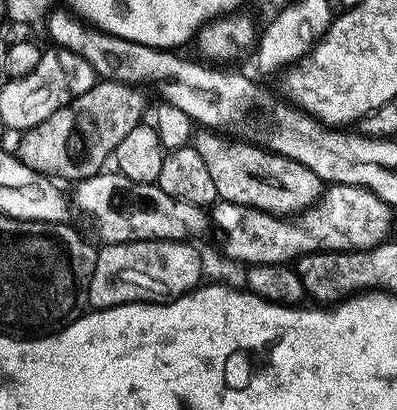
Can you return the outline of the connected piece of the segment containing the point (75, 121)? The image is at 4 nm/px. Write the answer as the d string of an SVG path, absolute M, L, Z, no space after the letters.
M98 80L88 92L78 98L74 98L66 106L61 107L58 111L52 113L52 116L44 120L43 123L31 130L25 131L21 135L22 138L16 147L18 159L28 168L32 168L37 174L45 174L51 179L58 178L74 178L73 180L81 180L83 178L91 178L94 174L103 173L102 166L107 161L111 161L114 150L123 140L124 136L131 132L132 128L144 122L148 114L148 106L146 110L146 98L141 94L137 85L130 85L127 82L108 82Z

